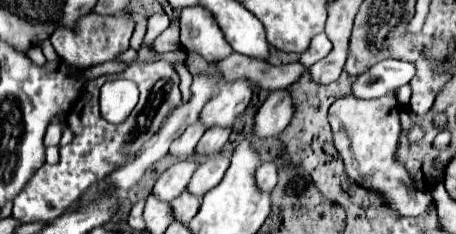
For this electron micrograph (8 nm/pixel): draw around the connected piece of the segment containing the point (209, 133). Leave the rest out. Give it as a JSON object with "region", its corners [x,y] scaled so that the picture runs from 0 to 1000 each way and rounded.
{"region":[[[461,547],[447,564],[430,624],[430,667],[474,667],[482,658],[487,624],[500,607],[504,547]]]}

